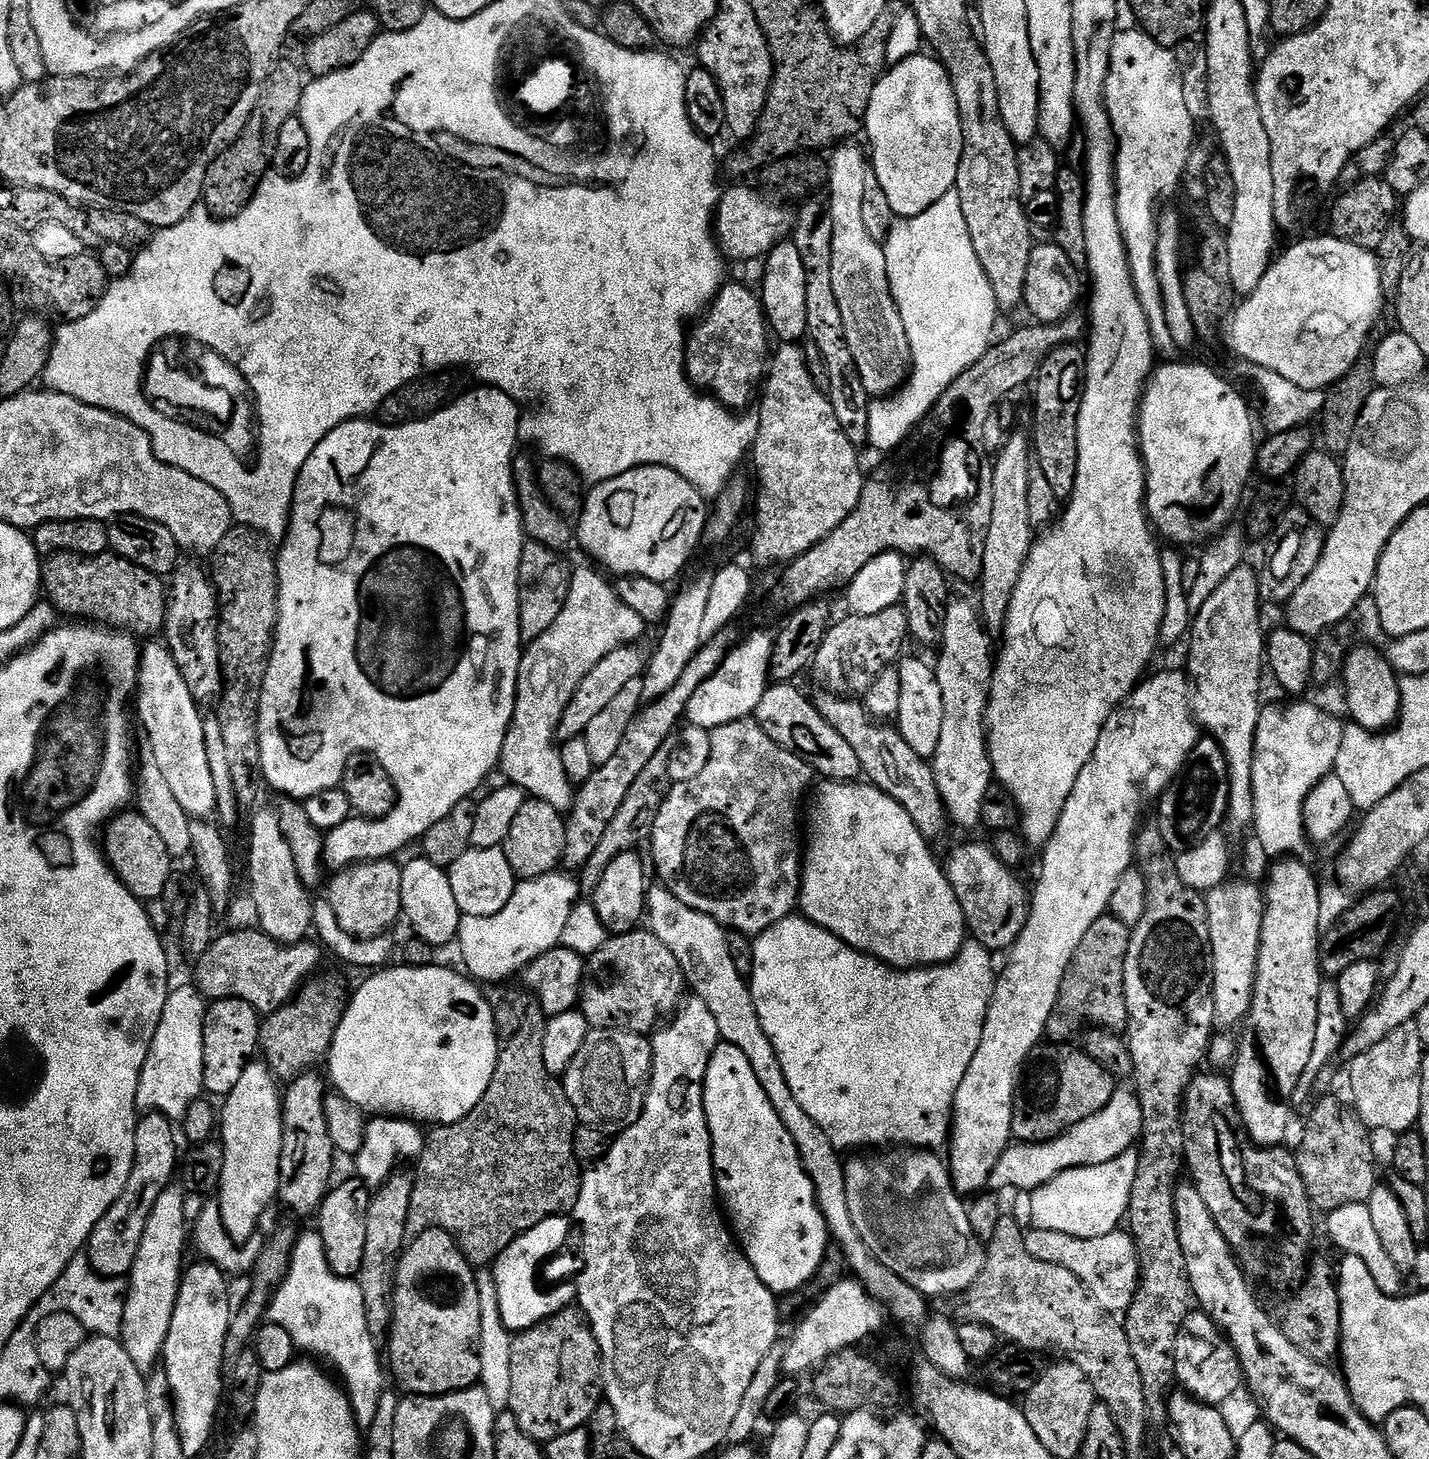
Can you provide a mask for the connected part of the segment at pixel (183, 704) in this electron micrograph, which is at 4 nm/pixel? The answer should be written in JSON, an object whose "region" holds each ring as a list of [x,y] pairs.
{"region":[[[160,642],[145,643],[148,645],[143,645],[140,653],[134,712],[139,727],[141,724],[148,735],[148,744],[152,747],[150,759],[158,762],[158,770],[162,770],[185,817],[208,818],[215,813],[216,795],[210,775],[210,761],[206,758],[205,717],[200,716],[201,707],[190,694],[190,688],[186,686],[172,653],[163,643],[156,643]]]}

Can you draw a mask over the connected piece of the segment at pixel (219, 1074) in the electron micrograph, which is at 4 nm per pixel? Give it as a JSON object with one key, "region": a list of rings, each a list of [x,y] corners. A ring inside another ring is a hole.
{"region":[[[218,1000],[207,1005],[204,1026],[205,1070],[203,1091],[212,1098],[223,1098],[238,1086],[242,1070],[253,1063],[260,1046],[261,1013],[241,1000]]]}

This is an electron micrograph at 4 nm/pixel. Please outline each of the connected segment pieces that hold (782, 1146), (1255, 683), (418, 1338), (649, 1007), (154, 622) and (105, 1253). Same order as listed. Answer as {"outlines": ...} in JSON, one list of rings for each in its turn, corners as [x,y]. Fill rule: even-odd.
{"outlines":[[[[721,1042],[714,1050],[704,1079],[704,1109],[712,1143],[716,1190],[735,1239],[742,1245],[742,1251],[750,1266],[754,1266],[758,1278],[772,1293],[796,1292],[799,1288],[801,1291],[824,1260],[830,1245],[828,1228],[816,1205],[816,1191],[800,1162],[793,1139],[782,1126],[778,1114],[774,1114],[766,1090],[762,1090],[746,1054],[742,1054],[738,1046]]],[[[1241,566],[1236,568],[1206,598],[1206,606],[1194,614],[1190,625],[1188,644],[1188,668],[1191,687],[1194,689],[1192,697],[1192,714],[1201,729],[1211,739],[1215,740],[1220,751],[1224,754],[1224,763],[1228,769],[1228,814],[1227,827],[1252,828],[1254,818],[1254,742],[1258,730],[1258,718],[1262,701],[1260,696],[1260,675],[1266,672],[1266,632],[1260,629],[1260,578],[1257,569]]],[[[410,1243],[408,1246],[412,1252],[406,1247],[403,1251],[408,1260],[399,1260],[404,1266],[396,1266],[400,1292],[392,1290],[392,1329],[386,1341],[386,1364],[391,1379],[393,1376],[395,1387],[409,1396],[445,1396],[475,1388],[482,1374],[480,1335],[476,1333],[478,1292],[464,1288],[464,1300],[460,1300],[456,1308],[436,1308],[436,1304],[428,1304],[428,1300],[416,1292],[416,1284],[420,1284],[428,1272],[444,1272],[444,1248],[413,1248]]],[[[652,931],[612,936],[593,956],[587,957],[578,1008],[592,1028],[623,1028],[626,1032],[648,1034],[661,1023],[660,1016],[677,1011],[676,979],[679,981],[681,976],[674,954],[658,942]]],[[[110,550],[102,555],[59,552],[47,557],[41,565],[41,589],[61,615],[101,623],[136,638],[156,638],[163,633],[168,609],[165,581]]],[[[148,1112],[137,1119],[134,1134],[134,1166],[126,1190],[94,1226],[86,1245],[90,1266],[99,1276],[124,1278],[131,1273],[140,1239],[150,1218],[150,1210],[154,1208],[158,1194],[162,1194],[162,1190],[173,1183],[178,1170],[176,1136],[172,1133],[172,1126],[173,1121],[159,1112]]]]}

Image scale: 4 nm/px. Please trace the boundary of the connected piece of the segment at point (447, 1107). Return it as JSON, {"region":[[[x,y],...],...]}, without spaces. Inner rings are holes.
{"region":[[[431,964],[425,968],[392,967],[388,966],[383,970],[373,971],[369,975],[372,977],[357,992],[355,989],[351,993],[348,1006],[344,1009],[344,1017],[340,1020],[338,1030],[332,1039],[332,1048],[326,1057],[329,1072],[327,1075],[330,1077],[331,1087],[333,1084],[336,1087],[333,1089],[339,1095],[354,1106],[358,1106],[360,1111],[365,1114],[389,1118],[411,1118],[424,1126],[439,1126],[458,1122],[462,1118],[466,1118],[466,1114],[470,1114],[470,1110],[474,1110],[474,1106],[478,1106],[478,1102],[482,1102],[482,1098],[486,1094],[486,1086],[490,1086],[490,1078],[494,1078],[501,1045],[498,1043],[496,1027],[494,1026],[493,1005],[490,1000],[488,1004],[487,998],[480,993],[481,985],[465,975],[463,971],[460,971],[461,973],[455,972],[452,968],[440,968],[441,966],[436,964]]]}

